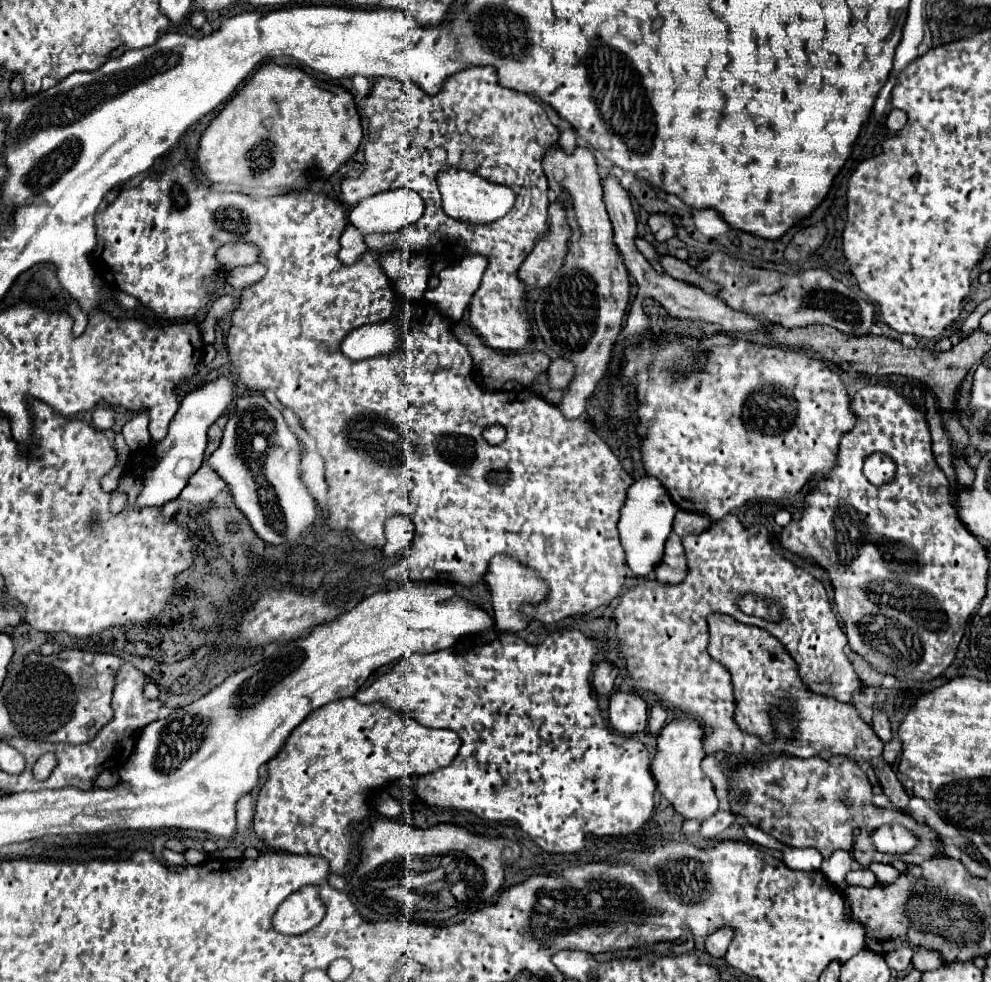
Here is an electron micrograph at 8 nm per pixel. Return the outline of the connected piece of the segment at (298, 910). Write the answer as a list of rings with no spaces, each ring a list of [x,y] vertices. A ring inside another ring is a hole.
[[[306,886],[294,892],[288,900],[278,906],[274,914],[274,928],[284,934],[300,934],[308,928],[314,928],[324,916],[322,900],[318,894],[318,886]]]

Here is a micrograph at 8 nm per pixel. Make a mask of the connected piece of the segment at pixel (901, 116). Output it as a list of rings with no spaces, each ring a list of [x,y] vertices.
[[[894,108],[890,114],[888,114],[888,118],[886,118],[886,124],[888,124],[888,128],[892,130],[892,132],[900,132],[904,126],[906,126],[906,114],[904,114],[904,110],[898,110],[898,108]]]

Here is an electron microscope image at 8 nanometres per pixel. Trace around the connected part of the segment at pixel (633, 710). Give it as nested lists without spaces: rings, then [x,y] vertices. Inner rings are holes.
[[[615,692],[609,698],[609,723],[618,732],[642,732],[647,727],[648,716],[647,703],[636,693]]]

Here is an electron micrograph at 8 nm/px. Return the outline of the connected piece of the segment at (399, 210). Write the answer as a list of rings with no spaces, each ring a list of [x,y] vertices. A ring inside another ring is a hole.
[[[390,190],[368,196],[352,206],[350,222],[366,236],[372,232],[398,232],[420,220],[424,212],[422,198],[408,190]]]

